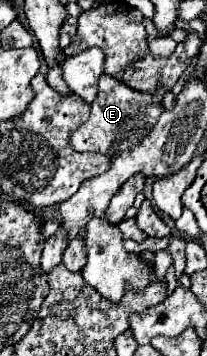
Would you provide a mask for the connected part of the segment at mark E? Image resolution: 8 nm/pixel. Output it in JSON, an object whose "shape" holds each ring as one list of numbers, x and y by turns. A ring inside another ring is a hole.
{"shape":[[103,74,99,78,97,98,91,104,89,120,83,122,75,132,71,132,69,142,75,150,97,150,111,154,109,150,111,142,115,142,117,138,141,138,141,134,145,134,145,130,153,126,159,112,161,112,161,102,155,100,153,94,141,94,137,90,129,90,129,86,125,86,123,82,117,82,115,86,115,78]]}

